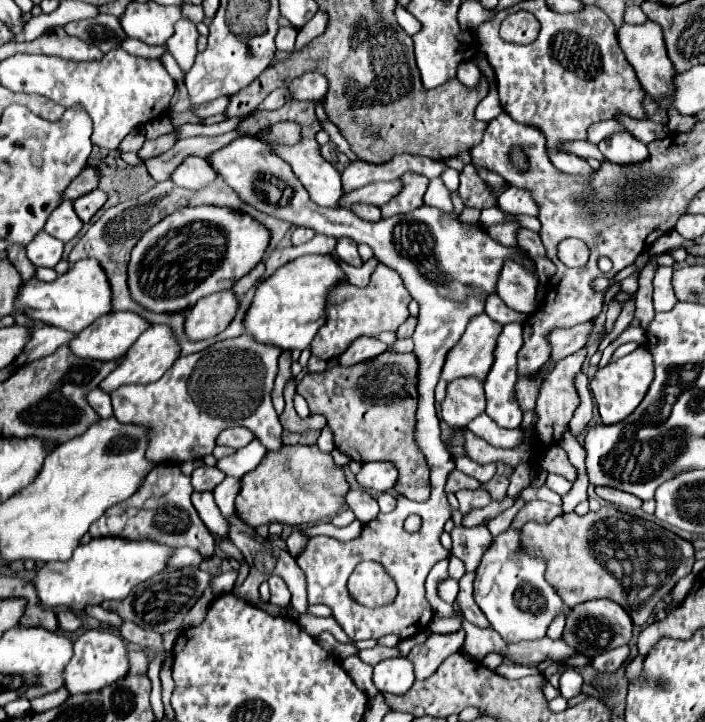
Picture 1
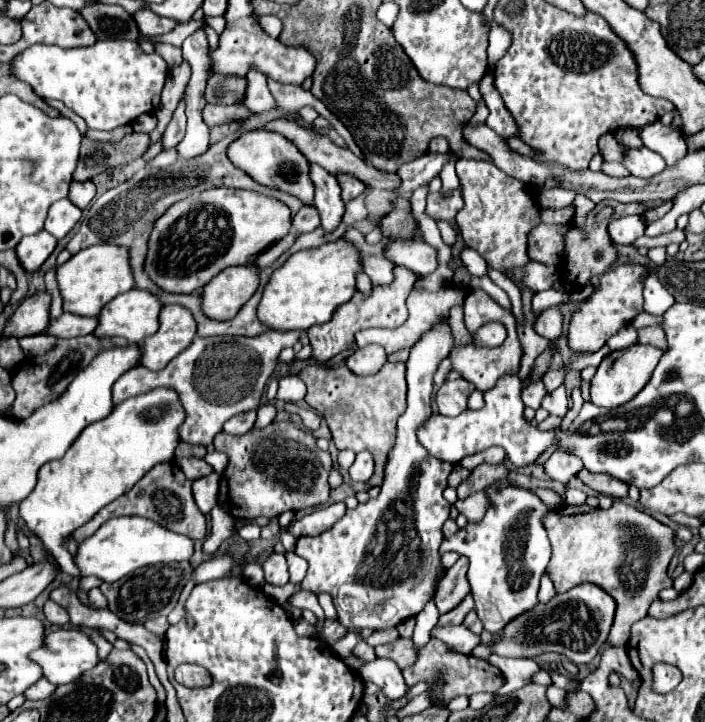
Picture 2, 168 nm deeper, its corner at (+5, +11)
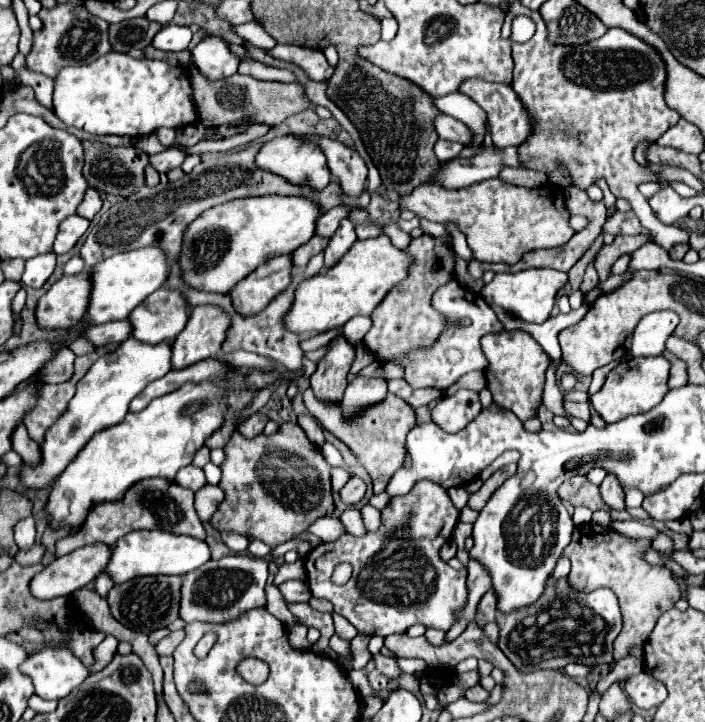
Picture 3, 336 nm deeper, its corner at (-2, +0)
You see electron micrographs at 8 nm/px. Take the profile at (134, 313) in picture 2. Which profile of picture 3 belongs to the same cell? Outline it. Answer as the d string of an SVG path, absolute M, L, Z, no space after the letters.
M159 288L155 296L149 296L131 312L133 336L147 344L159 344L161 340L175 340L189 320L189 302L175 288Z

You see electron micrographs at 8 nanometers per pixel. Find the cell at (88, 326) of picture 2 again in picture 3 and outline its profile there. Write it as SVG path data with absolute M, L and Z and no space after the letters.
M117 320L117 322L107 322L107 324L91 326L85 332L85 338L91 340L95 346L121 344L129 336L131 336L131 322L129 320Z

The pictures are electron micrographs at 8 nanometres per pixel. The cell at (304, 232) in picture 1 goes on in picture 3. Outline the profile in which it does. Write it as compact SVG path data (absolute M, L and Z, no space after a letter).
M335 206L329 212L325 212L319 220L317 220L317 234L321 236L333 236L333 232L339 228L339 222L343 218L349 216L349 212L353 210L353 206Z

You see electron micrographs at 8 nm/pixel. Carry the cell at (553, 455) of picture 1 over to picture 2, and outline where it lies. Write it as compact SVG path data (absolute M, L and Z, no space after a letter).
M587 469L581 470L576 477L582 482L586 483L588 487L592 487L594 491L598 493L604 493L604 495L610 495L614 499L624 499L628 497L628 485L616 477L610 477L610 475L604 475L604 473L590 473Z

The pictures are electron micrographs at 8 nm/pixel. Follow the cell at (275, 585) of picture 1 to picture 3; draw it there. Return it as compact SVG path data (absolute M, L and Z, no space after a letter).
M307 580L283 582L279 586L279 590L287 602L309 602L309 598L311 598L311 590L309 590Z

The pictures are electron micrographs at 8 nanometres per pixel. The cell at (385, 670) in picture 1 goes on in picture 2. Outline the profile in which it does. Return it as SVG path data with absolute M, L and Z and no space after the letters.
M376 657L374 661L364 663L358 669L358 675L364 681L370 681L370 683L378 685L388 699L398 699L398 697L402 697L406 693L402 671L392 659Z

